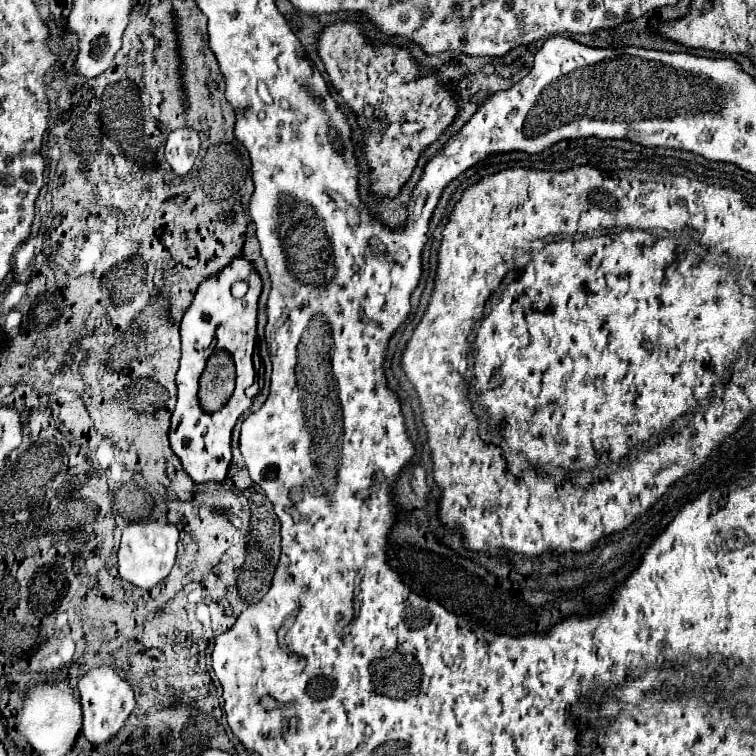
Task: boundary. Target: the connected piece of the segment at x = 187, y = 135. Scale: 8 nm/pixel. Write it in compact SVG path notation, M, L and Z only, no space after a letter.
M178 128L166 138L166 160L176 172L190 172L198 152L200 152L200 136L192 128Z

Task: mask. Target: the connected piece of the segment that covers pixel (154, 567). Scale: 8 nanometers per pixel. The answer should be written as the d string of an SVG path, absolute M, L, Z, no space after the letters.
M152 520L152 522L138 522L126 526L122 530L122 540L118 548L120 578L142 590L156 586L160 580L164 580L170 574L174 566L176 544L178 544L178 528L170 522Z

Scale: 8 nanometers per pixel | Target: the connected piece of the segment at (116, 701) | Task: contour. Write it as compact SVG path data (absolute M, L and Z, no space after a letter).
M100 666L88 670L78 680L78 690L82 698L83 733L92 744L106 744L110 738L114 738L130 718L136 702L134 702L134 690L128 686L126 680L122 680L112 668Z

